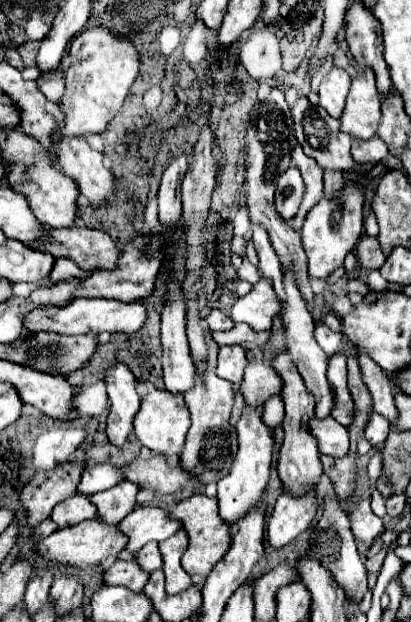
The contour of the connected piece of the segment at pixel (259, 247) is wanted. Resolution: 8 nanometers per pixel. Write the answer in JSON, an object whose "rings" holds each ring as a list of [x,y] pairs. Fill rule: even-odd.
{"rings":[[[252,225],[254,231],[254,247],[260,257],[258,269],[264,277],[268,277],[274,285],[274,291],[278,293],[278,299],[284,301],[282,297],[282,267],[280,267],[280,257],[274,253],[274,247],[270,245],[270,237],[262,225]]]}

